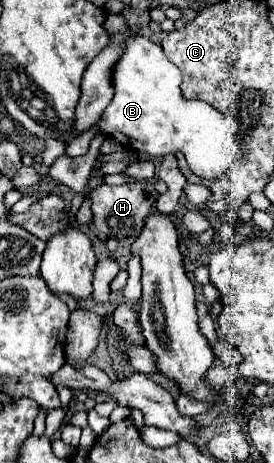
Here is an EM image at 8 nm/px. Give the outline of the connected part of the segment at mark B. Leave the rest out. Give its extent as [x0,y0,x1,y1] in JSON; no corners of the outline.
[100,37,238,179]

